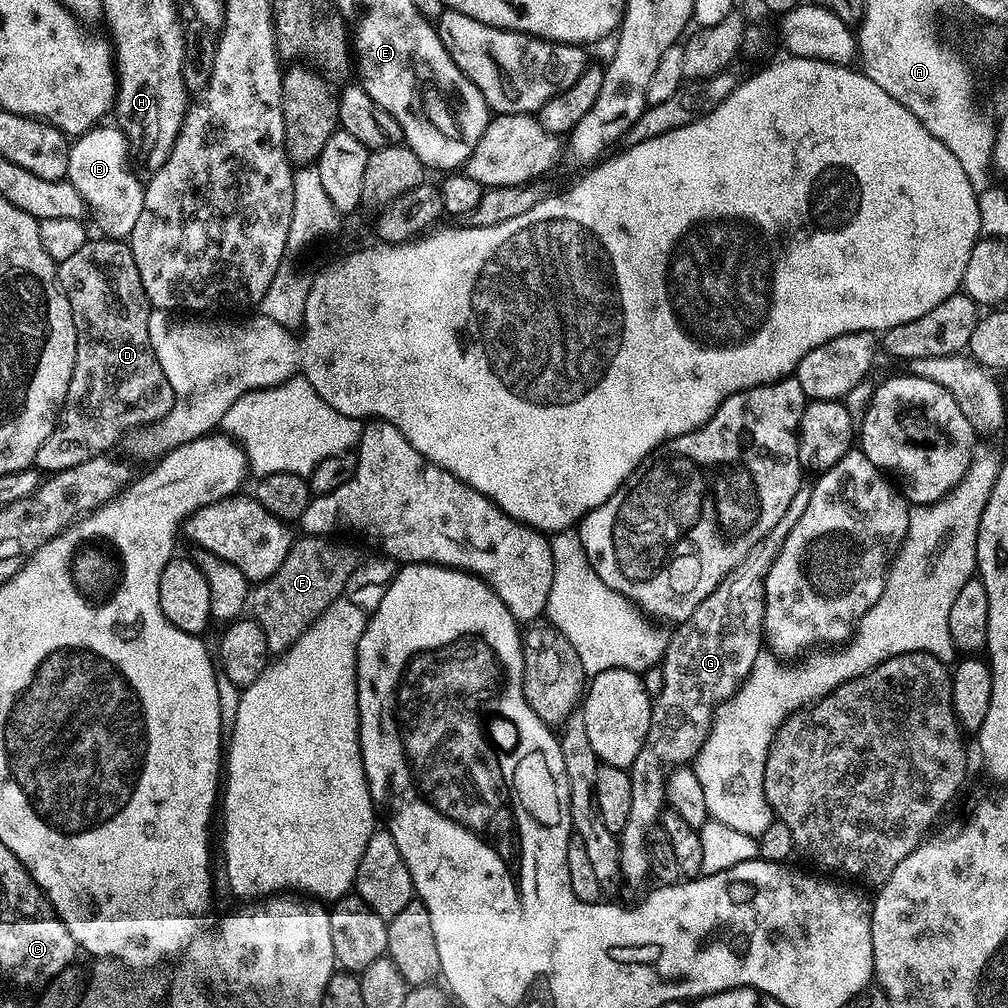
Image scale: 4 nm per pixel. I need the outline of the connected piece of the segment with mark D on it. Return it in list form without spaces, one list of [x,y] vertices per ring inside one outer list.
[[[89,238],[82,250],[59,261],[58,275],[60,286],[70,302],[76,327],[76,361],[56,429],[52,431],[50,438],[46,438],[46,442],[42,442],[36,455],[35,467],[44,474],[70,470],[70,466],[82,466],[82,462],[90,458],[111,453],[111,448],[131,420],[148,415],[152,420],[160,420],[176,401],[173,381],[168,381],[168,376],[164,373],[165,365],[150,346],[150,305],[144,299],[142,278],[138,278],[138,265],[134,263],[131,243],[111,238]]]

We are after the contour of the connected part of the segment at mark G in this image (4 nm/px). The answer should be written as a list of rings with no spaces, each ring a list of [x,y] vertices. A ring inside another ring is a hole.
[[[801,486],[798,494],[794,494],[790,506],[778,518],[774,530],[722,578],[722,582],[708,597],[701,602],[698,610],[690,614],[690,618],[679,621],[680,628],[671,633],[668,649],[664,651],[662,661],[662,690],[655,693],[650,714],[650,730],[638,758],[634,758],[632,767],[628,772],[630,778],[630,818],[626,818],[626,826],[618,833],[620,842],[620,869],[628,880],[640,880],[650,872],[648,859],[648,833],[657,825],[666,808],[664,789],[669,771],[677,766],[687,765],[695,761],[696,755],[702,750],[712,725],[712,716],[723,700],[728,700],[740,688],[740,683],[748,677],[758,654],[765,647],[764,638],[764,595],[766,594],[766,574],[770,574],[770,566],[778,558],[786,538],[790,538],[790,530],[802,519],[806,505],[810,503],[811,487]]]

